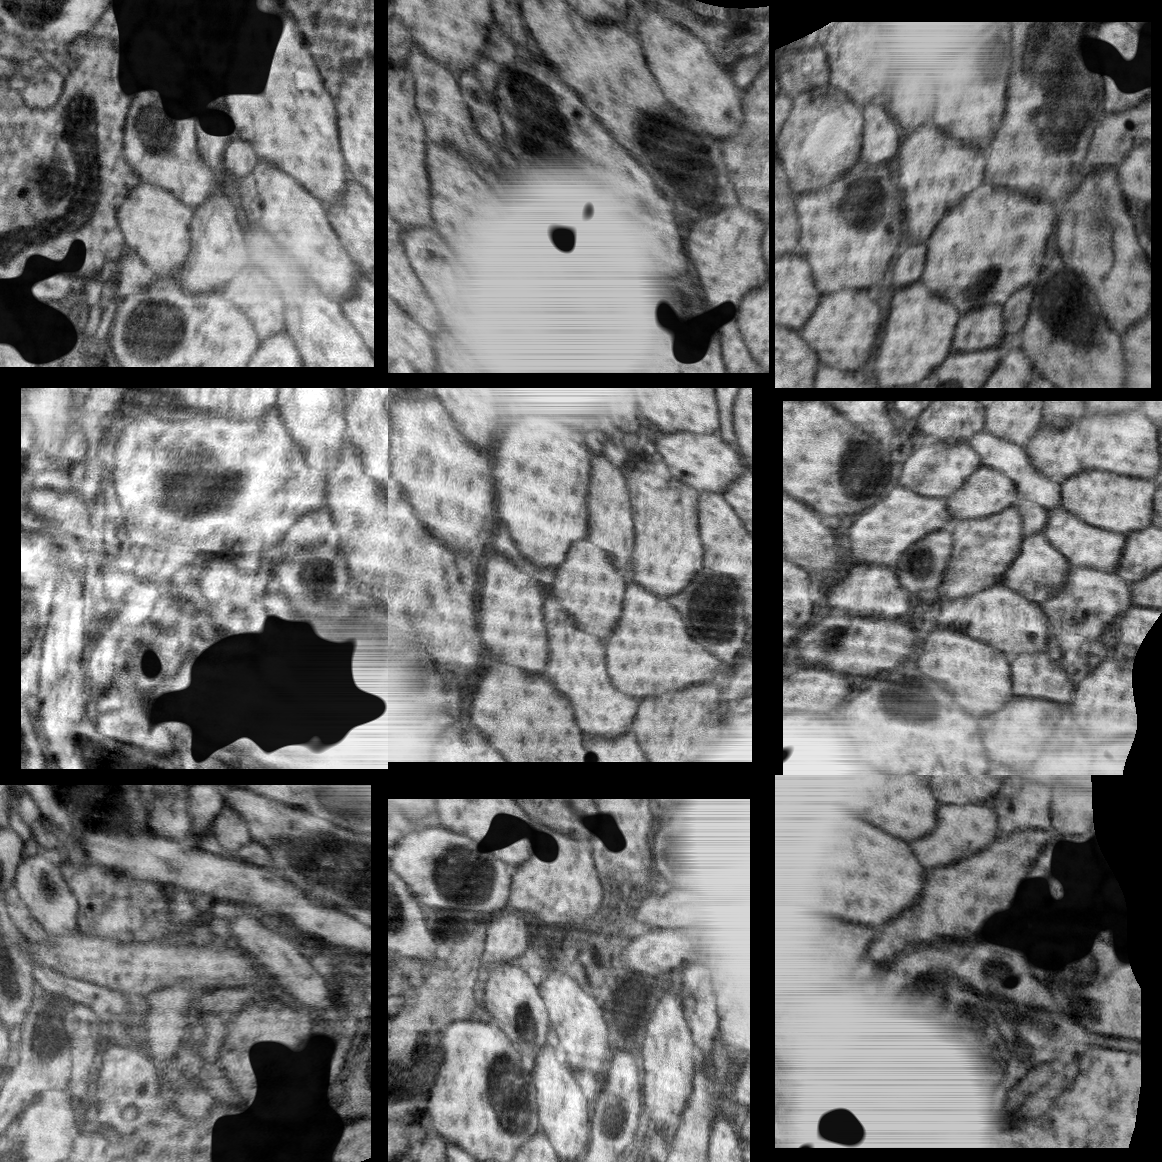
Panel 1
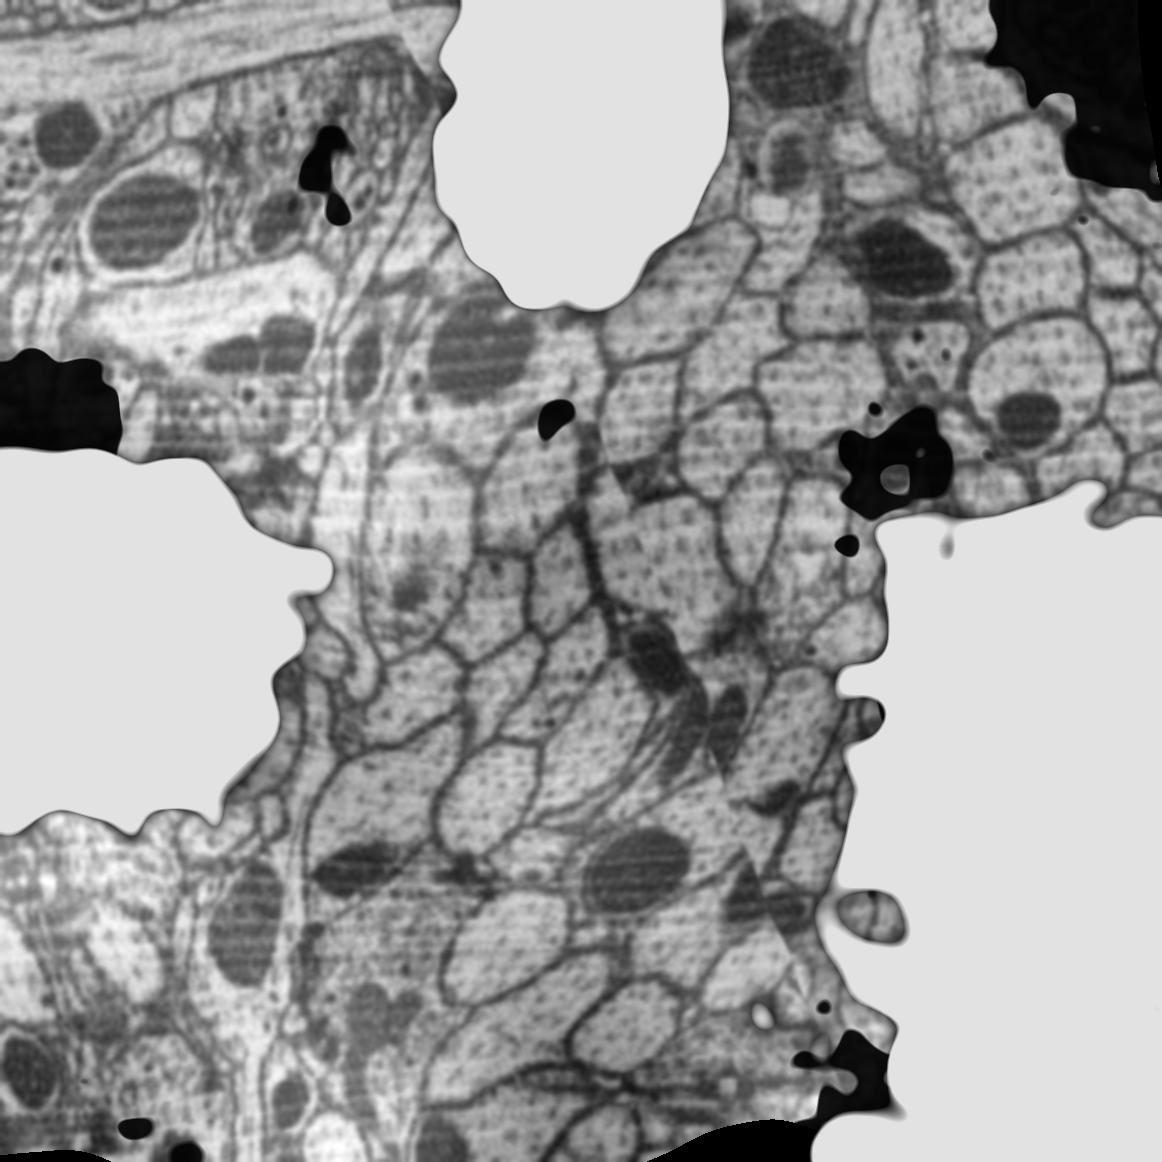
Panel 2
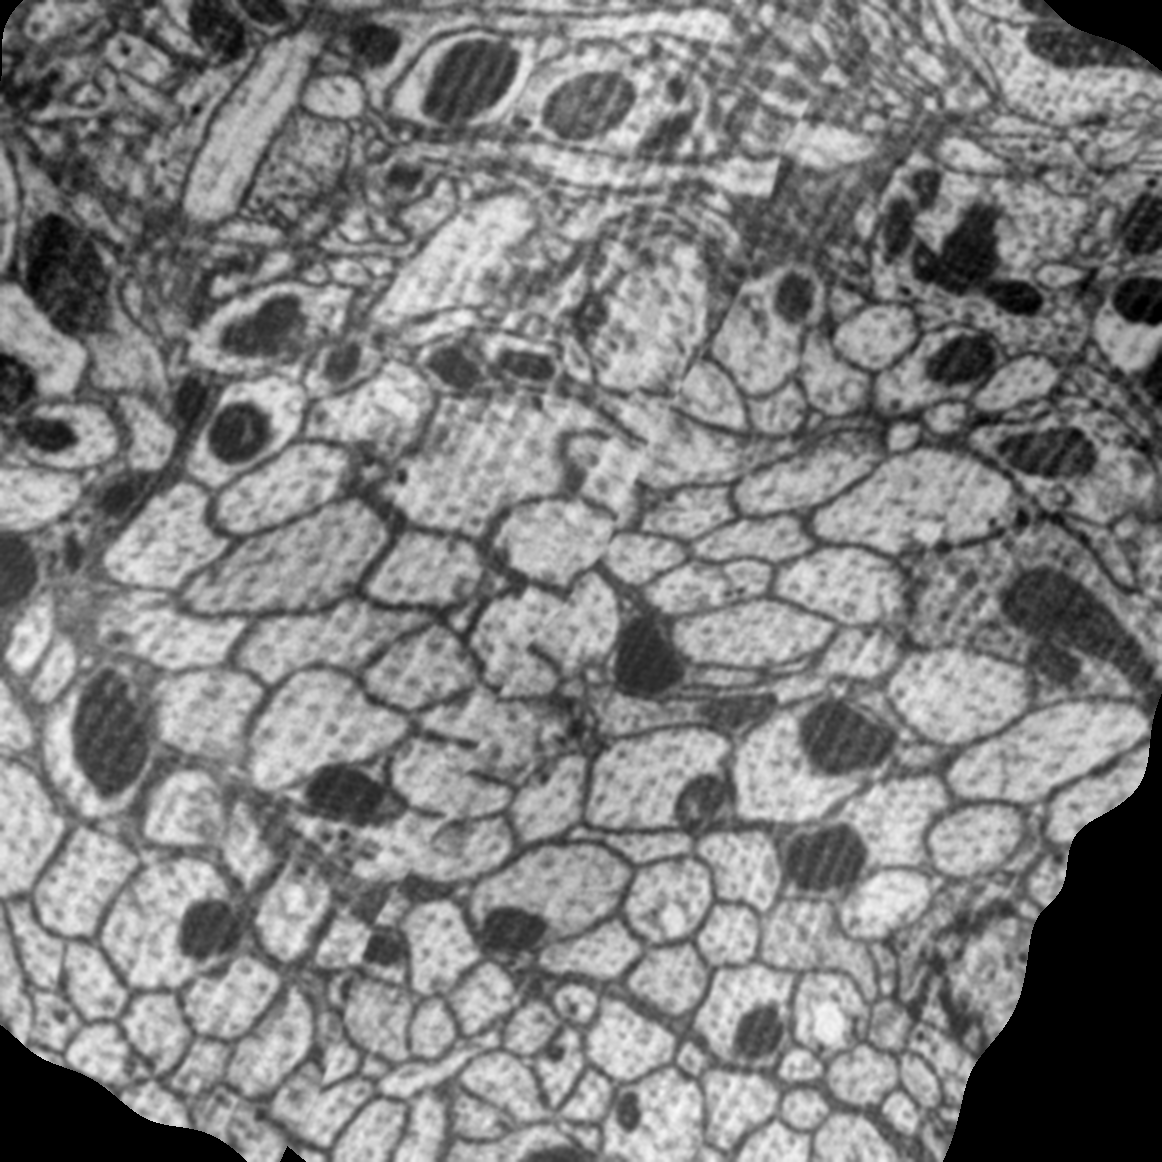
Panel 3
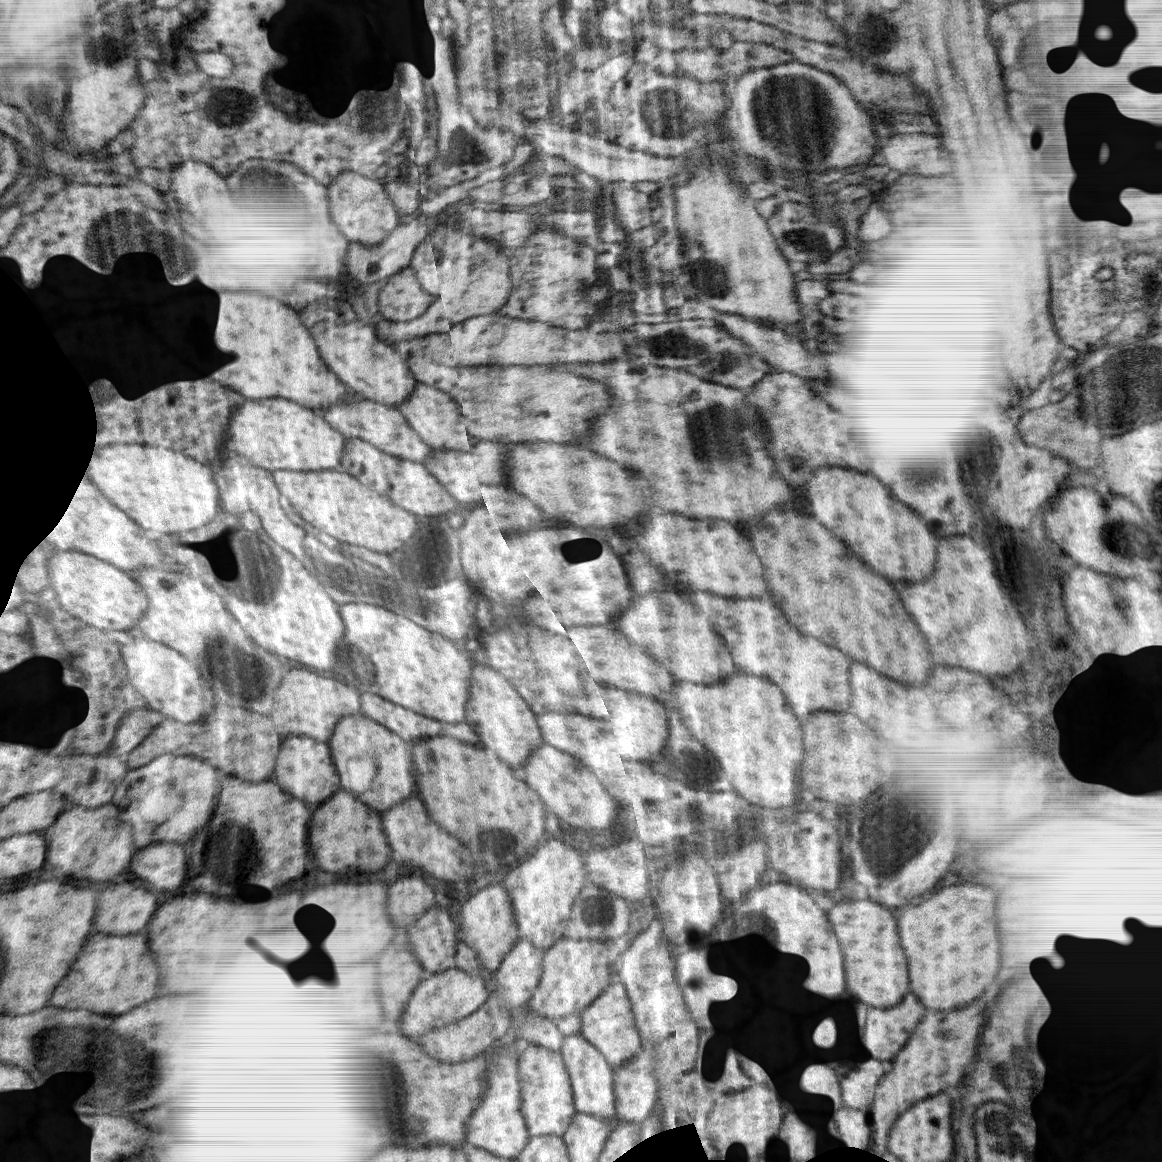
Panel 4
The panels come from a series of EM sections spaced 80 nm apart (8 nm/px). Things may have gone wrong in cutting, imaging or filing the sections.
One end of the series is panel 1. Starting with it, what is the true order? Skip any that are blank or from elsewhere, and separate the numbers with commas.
1, 3, 4, 2

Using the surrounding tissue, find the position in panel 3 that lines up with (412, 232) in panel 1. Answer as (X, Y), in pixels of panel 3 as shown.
(779, 569)

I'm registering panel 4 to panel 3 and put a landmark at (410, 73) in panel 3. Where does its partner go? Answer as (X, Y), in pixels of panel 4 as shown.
(856, 114)

